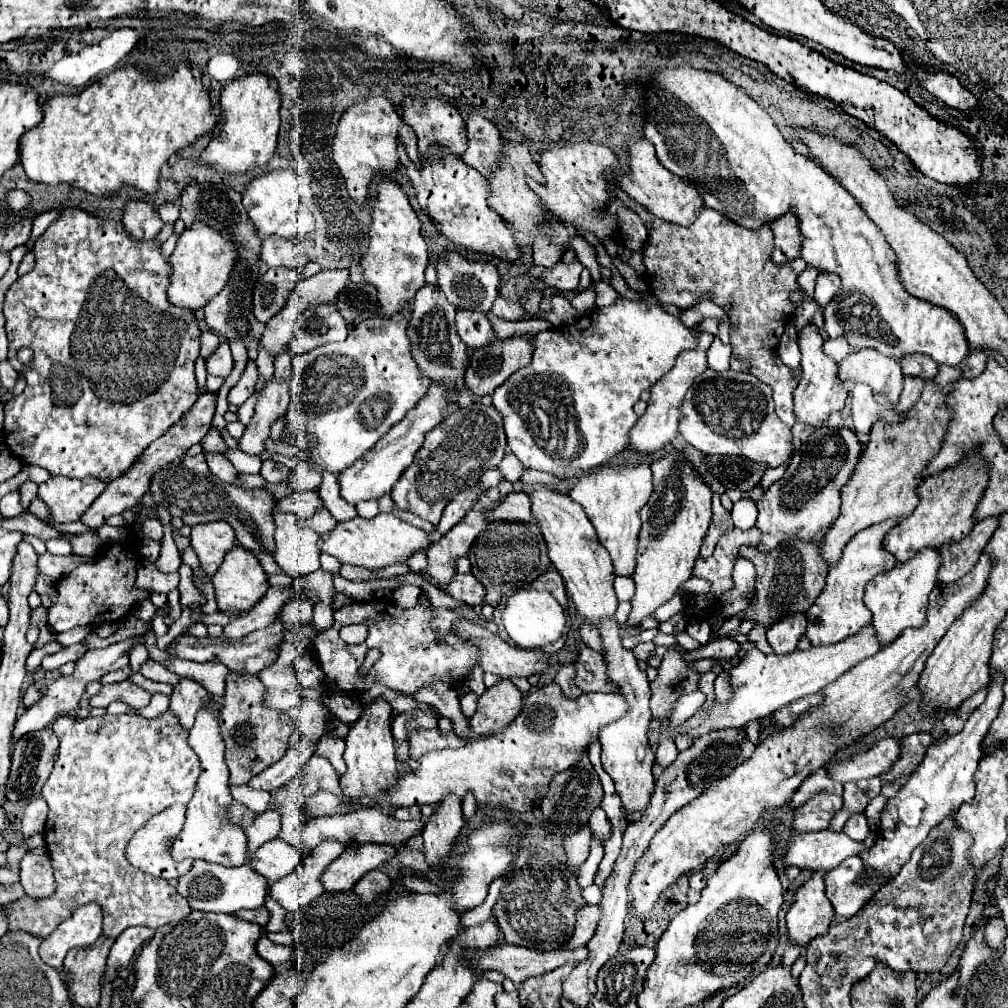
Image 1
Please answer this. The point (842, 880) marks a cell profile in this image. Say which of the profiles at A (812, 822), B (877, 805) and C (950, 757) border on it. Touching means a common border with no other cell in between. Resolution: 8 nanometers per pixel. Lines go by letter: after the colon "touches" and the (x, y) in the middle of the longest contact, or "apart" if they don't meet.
A: apart
B: apart
C: touches (874, 867)

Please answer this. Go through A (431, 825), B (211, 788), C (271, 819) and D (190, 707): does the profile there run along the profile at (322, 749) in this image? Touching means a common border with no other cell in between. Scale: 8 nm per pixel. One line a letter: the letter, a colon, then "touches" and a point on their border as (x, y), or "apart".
A: apart
B: apart
C: apart
D: apart

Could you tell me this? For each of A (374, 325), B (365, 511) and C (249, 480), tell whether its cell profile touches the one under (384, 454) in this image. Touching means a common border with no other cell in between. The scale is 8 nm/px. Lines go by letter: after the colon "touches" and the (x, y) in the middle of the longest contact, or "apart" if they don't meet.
A: touches (387, 430)
B: touches (366, 499)
C: apart

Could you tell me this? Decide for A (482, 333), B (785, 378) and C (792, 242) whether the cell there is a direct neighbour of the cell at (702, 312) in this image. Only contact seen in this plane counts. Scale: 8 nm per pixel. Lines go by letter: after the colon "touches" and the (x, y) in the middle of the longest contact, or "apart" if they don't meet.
A: apart
B: touches (727, 317)
C: apart

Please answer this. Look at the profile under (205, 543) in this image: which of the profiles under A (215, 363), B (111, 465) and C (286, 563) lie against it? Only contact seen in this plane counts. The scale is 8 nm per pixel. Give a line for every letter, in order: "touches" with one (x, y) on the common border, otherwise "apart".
A: apart
B: apart
C: apart

